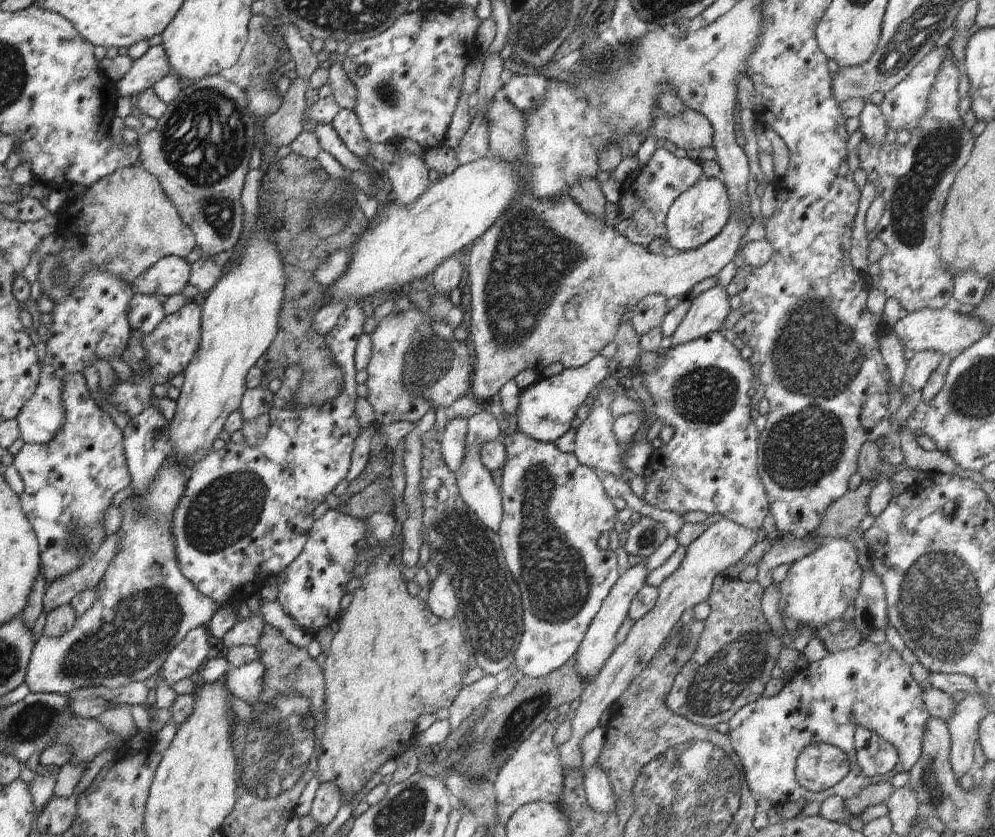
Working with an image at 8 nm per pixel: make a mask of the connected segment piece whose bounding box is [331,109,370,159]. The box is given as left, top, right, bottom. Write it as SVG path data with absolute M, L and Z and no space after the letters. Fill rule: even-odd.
M341 109L334 120L331 123L332 128L342 142L344 146L356 154L358 158L365 159L368 156L369 141L365 138L362 128L358 122L358 116L353 110Z

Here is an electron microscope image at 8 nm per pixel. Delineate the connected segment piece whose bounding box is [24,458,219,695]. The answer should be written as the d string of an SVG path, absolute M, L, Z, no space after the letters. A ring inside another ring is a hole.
M166 458L162 466L156 470L156 478L146 488L144 497L142 494L134 494L129 487L126 488L128 496L120 504L122 524L118 530L118 550L110 566L106 568L102 580L93 589L98 598L88 612L77 616L72 630L59 638L43 635L36 642L24 682L31 693L68 695L78 688L90 686L120 688L132 682L148 683L148 678L162 670L167 655L184 640L190 630L207 625L219 610L210 598L196 590L192 582L182 575L176 559L172 518L188 484L187 471L188 468L184 468L184 464L176 458Z

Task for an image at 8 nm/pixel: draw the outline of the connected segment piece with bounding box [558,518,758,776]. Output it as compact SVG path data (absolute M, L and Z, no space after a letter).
M722 518L715 524L707 526L707 530L686 547L686 554L680 567L658 587L657 605L641 620L634 623L622 644L618 646L616 644L614 652L602 666L600 674L594 678L594 681L587 683L582 696L574 705L576 716L571 720L572 736L558 748L564 776L573 775L582 766L582 738L594 728L603 725L610 706L624 694L630 682L655 659L656 652L660 650L674 625L680 621L684 611L708 601L714 578L742 560L748 554L748 550L755 546L757 535L758 530L744 528L740 524Z

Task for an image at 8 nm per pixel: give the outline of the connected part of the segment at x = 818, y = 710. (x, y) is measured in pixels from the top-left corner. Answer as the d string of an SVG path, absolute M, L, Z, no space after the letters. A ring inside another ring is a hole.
M864 639L854 649L829 653L823 660L810 663L808 668L795 671L794 677L785 680L784 688L776 696L772 696L772 698L762 696L755 702L746 704L730 718L728 722L730 730L727 734L732 742L732 748L740 756L752 797L756 798L757 802L760 799L770 800L777 809L793 802L802 810L808 802L822 803L830 796L840 796L843 800L858 796L866 786L872 785L874 778L866 777L857 764L854 738L858 726L864 726L864 728L880 734L884 740L897 747L898 762L896 762L895 768L890 770L888 776L878 776L879 783L890 783L896 774L908 773L922 756L924 726L929 718L922 694L922 688L912 678L911 666L902 659L901 654L889 642L873 645ZM812 742L825 743L840 748L849 759L850 772L848 775L836 786L820 793L806 791L798 784L795 776L796 758Z

